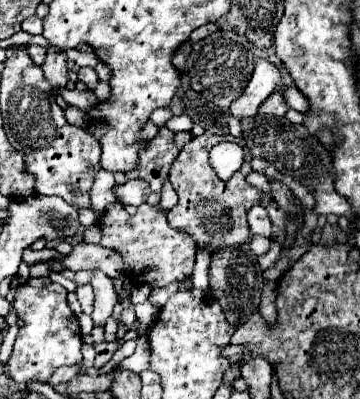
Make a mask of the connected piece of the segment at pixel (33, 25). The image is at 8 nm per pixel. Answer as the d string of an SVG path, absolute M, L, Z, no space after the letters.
M31 16L21 24L21 30L27 32L27 34L41 34L43 32L43 24L41 24L41 20L37 16Z

